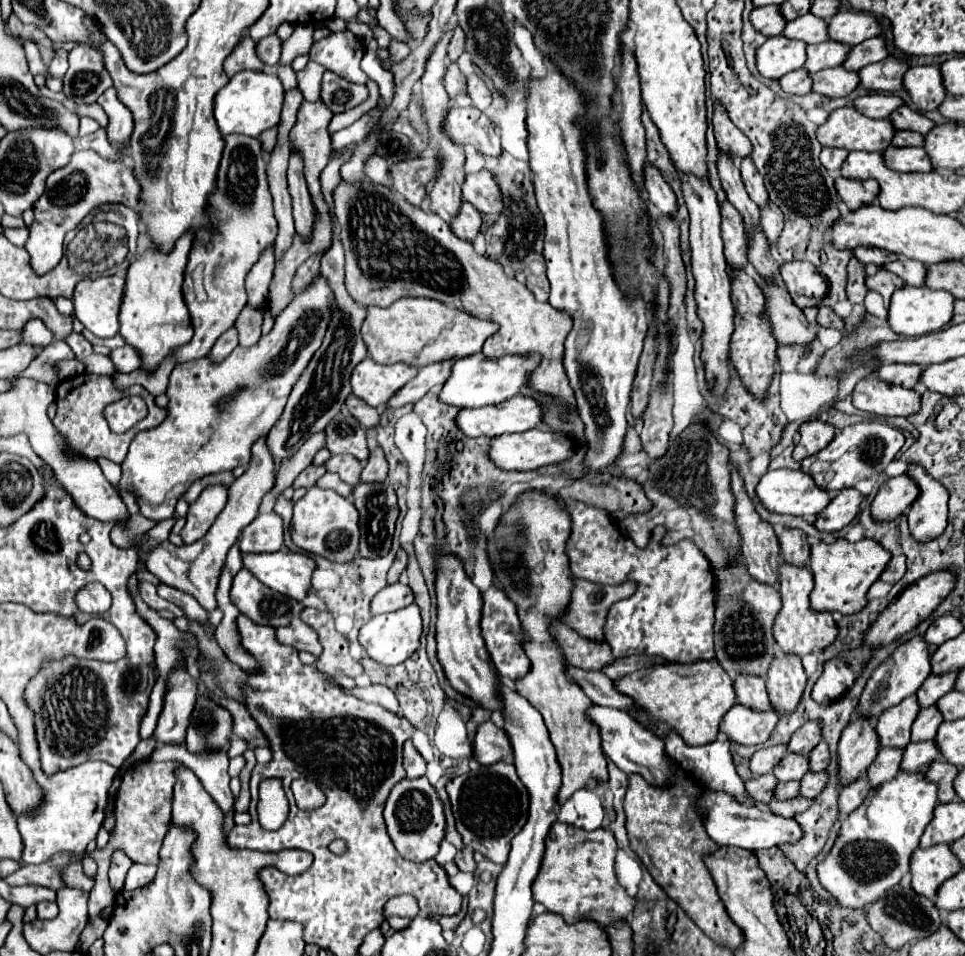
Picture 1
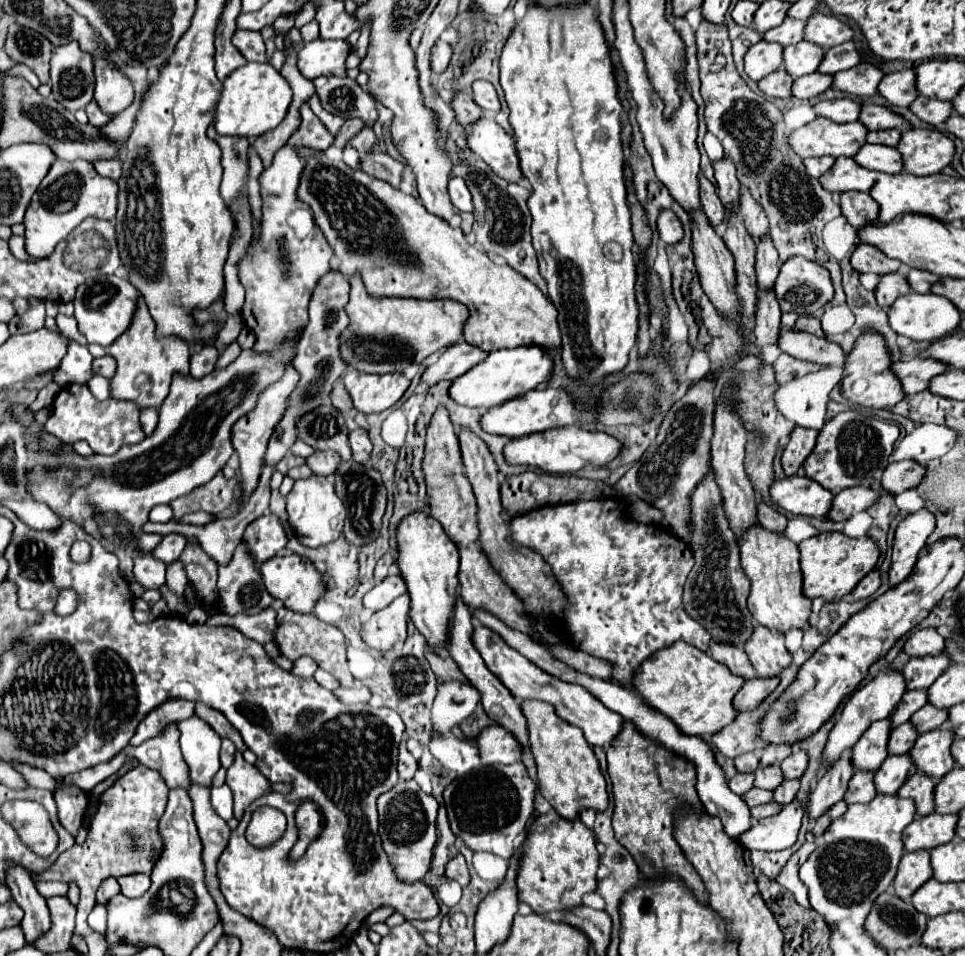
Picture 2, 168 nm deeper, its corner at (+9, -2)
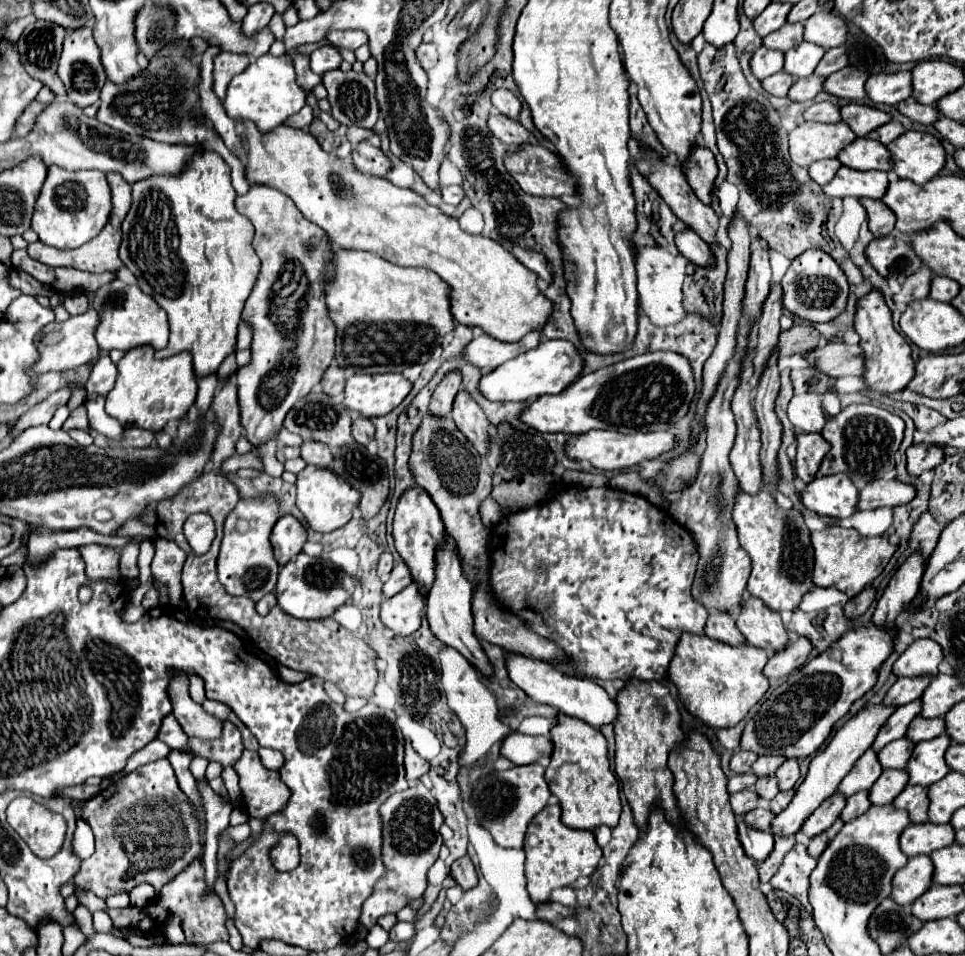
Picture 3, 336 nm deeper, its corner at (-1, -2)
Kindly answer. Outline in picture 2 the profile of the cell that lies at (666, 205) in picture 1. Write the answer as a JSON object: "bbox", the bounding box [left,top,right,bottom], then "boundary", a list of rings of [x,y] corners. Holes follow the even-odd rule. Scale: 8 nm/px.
{"bbox":[657,211,683,243],"boundary":[[[671,211],[659,213],[657,231],[659,231],[659,237],[661,237],[665,243],[677,243],[677,241],[681,241],[681,237],[683,237],[681,221],[679,221],[677,215],[671,213]]]}

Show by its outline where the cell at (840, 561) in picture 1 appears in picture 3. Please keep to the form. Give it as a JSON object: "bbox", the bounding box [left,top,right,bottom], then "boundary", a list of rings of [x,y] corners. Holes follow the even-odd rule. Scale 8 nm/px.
{"bbox":[811,525,897,597],"boundary":[[[829,525],[823,531],[813,531],[811,543],[815,549],[813,583],[817,587],[835,587],[847,597],[855,597],[867,585],[871,585],[883,573],[885,565],[897,551],[897,545],[889,543],[887,535],[861,537],[855,529],[845,529],[839,525]]]}

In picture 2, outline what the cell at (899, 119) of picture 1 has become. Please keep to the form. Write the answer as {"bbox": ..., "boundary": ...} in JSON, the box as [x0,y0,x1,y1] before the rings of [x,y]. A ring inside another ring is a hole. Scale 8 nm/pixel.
{"bbox":[859,105,911,131],"boundary":[[[863,105],[859,121],[869,131],[883,131],[883,129],[911,129],[911,123],[903,119],[899,113],[893,113],[891,109],[883,105]]]}

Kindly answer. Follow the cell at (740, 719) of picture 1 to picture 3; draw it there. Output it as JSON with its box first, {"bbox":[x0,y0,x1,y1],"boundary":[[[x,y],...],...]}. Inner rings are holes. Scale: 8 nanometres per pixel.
{"bbox":[765,637,813,681],"boundary":[[[797,637],[795,641],[789,643],[789,647],[781,649],[781,653],[773,653],[773,657],[767,661],[765,665],[765,675],[771,681],[779,681],[783,677],[787,677],[789,673],[793,673],[795,669],[799,669],[799,665],[803,665],[811,653],[813,645],[807,637]]]}

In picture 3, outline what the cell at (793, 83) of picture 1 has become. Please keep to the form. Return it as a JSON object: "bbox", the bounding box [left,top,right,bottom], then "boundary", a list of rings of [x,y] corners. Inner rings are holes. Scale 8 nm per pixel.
{"bbox":[761,71,793,97],"boundary":[[[779,71],[779,73],[775,73],[775,75],[761,81],[761,87],[769,95],[775,95],[775,97],[787,97],[787,91],[789,91],[791,85],[793,85],[793,77],[787,75],[785,71]]]}

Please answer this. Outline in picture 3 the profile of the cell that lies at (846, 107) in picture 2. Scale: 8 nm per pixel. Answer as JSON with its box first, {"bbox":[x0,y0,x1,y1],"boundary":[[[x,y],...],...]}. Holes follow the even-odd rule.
{"bbox":[803,101,839,123],"boundary":[[[825,101],[825,103],[815,103],[809,109],[803,111],[805,121],[819,121],[819,123],[839,123],[839,107]]]}

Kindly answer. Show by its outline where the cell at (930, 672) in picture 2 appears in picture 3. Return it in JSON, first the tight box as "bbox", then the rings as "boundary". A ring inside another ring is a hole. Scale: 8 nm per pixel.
{"bbox":[883,677,929,707],"boundary":[[[903,677],[903,679],[897,679],[889,691],[885,693],[883,697],[883,705],[893,705],[893,707],[901,707],[901,705],[907,705],[915,699],[921,697],[921,693],[925,691],[925,687],[929,685],[929,677]]]}

